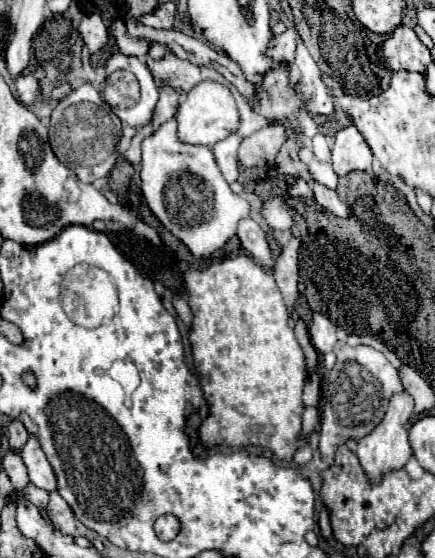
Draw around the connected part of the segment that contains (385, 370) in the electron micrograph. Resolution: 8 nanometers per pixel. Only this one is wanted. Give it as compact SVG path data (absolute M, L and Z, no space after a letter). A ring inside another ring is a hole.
M343 341L335 343L333 353L337 355L335 367L329 371L323 385L323 413L321 413L321 431L319 431L319 451L327 465L333 463L335 449L347 439L361 439L375 429L383 419L387 401L391 395L403 391L399 371L373 347L357 345L351 347Z

